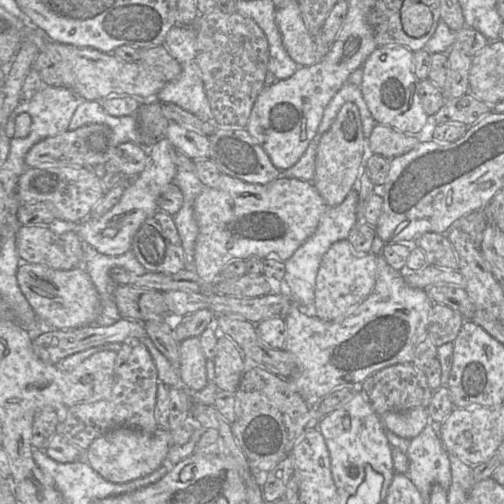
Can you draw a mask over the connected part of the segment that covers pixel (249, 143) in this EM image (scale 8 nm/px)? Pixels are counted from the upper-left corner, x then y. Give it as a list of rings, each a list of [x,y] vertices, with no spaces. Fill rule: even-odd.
[[[217,126],[208,138],[210,141],[209,159],[215,162],[221,174],[227,174],[252,184],[267,184],[281,176],[282,171],[272,164],[268,154],[246,128]]]

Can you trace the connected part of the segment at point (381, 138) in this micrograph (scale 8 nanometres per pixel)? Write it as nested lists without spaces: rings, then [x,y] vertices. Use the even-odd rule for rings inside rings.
[[[376,124],[368,144],[373,154],[379,154],[387,159],[403,155],[414,149],[420,141],[412,133],[402,133],[390,126]]]

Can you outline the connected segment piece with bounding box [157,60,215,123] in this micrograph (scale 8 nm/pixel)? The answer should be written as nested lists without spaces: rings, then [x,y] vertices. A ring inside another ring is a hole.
[[[195,60],[181,64],[182,72],[177,79],[168,81],[158,92],[160,102],[177,104],[201,120],[215,123],[210,103],[204,89],[202,72]]]

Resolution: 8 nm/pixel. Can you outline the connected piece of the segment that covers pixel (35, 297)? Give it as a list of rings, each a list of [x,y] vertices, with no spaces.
[[[20,263],[17,283],[45,329],[68,330],[93,325],[100,314],[100,300],[91,277],[83,267],[56,270],[44,265]]]

